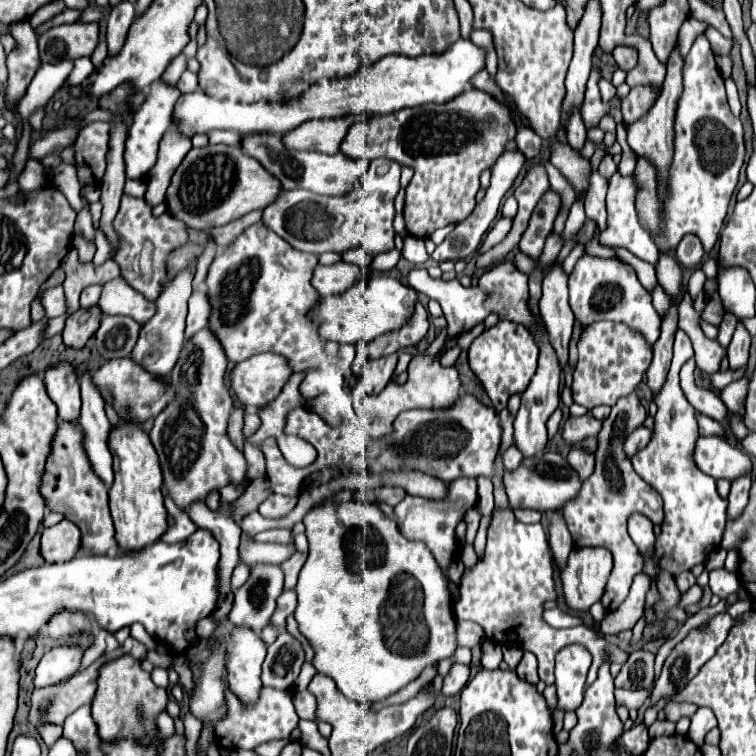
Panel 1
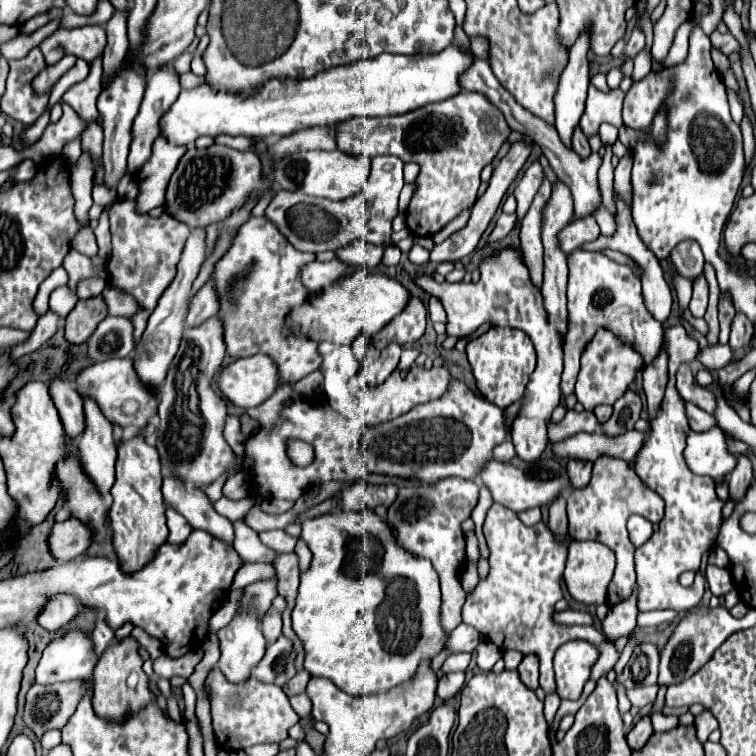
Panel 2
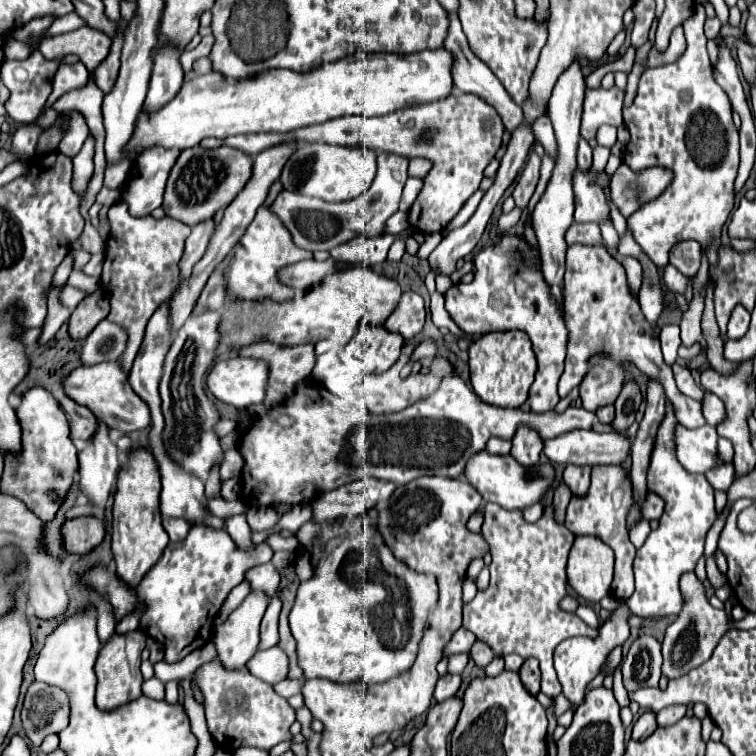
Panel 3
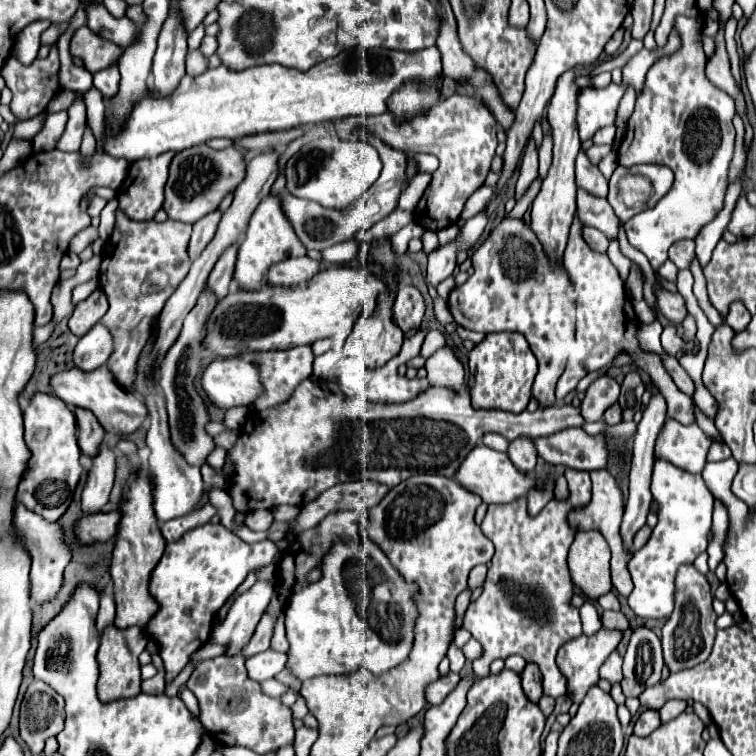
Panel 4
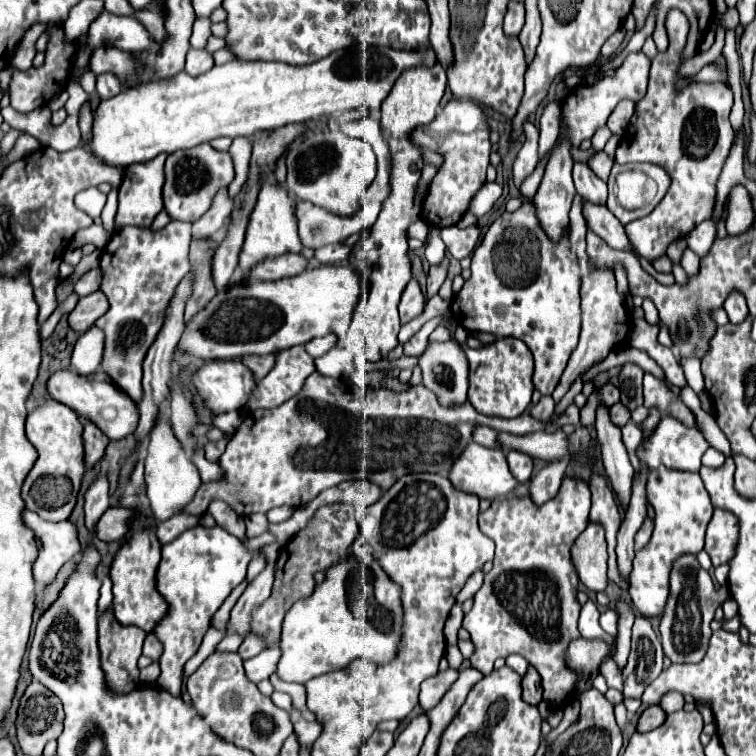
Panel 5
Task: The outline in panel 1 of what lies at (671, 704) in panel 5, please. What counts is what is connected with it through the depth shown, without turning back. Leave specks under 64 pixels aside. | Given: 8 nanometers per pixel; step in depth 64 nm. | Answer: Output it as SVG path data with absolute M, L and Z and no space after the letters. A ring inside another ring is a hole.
M656 720L652 726L650 726L650 738L656 738L656 736L672 736L676 730L676 724L670 722L670 720Z

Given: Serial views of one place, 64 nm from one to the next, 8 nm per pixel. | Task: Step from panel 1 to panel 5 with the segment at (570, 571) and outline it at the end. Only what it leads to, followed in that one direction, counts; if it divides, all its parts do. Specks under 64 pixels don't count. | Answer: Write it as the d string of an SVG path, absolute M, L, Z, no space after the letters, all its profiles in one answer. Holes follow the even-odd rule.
M590 522L588 528L578 536L578 540L572 546L572 562L578 570L580 582L594 590L602 592L608 584L606 576L606 538L604 528L600 528L598 522Z

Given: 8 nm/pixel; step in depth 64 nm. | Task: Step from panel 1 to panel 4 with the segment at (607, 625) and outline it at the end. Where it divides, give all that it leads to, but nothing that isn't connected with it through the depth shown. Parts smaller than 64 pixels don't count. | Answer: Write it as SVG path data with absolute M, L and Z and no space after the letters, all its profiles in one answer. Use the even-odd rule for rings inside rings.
M602 628L594 636L578 636L560 648L556 662L567 678L567 692L574 702L582 702L586 690L598 682L598 668L620 640L620 630Z

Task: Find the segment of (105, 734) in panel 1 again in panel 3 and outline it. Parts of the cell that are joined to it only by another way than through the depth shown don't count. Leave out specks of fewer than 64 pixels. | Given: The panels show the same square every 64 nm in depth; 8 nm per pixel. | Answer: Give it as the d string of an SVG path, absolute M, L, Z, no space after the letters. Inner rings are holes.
M132 630L128 634L112 634L108 642L102 644L96 660L96 704L100 710L112 710L134 698L142 696L142 674L140 674L140 652L146 648L146 636L142 630ZM130 642L136 642L136 652L130 652ZM136 672L136 674L134 674Z

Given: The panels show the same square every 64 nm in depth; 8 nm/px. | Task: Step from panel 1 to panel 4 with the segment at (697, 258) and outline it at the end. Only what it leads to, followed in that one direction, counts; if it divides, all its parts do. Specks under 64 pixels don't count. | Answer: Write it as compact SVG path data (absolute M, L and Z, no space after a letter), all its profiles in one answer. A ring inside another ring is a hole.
M680 240L676 244L672 244L672 250L668 252L668 258L682 270L688 268L692 258L694 258L694 242L692 240Z

